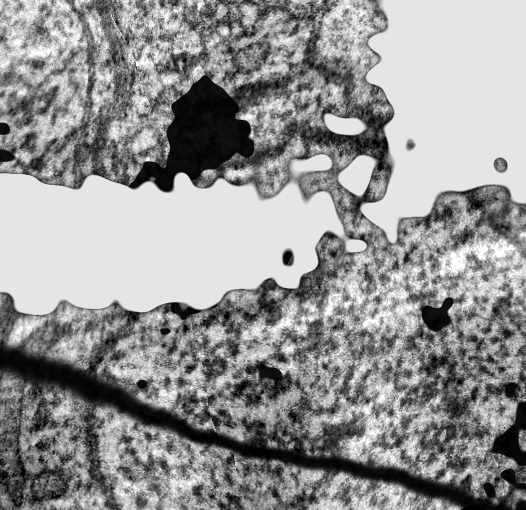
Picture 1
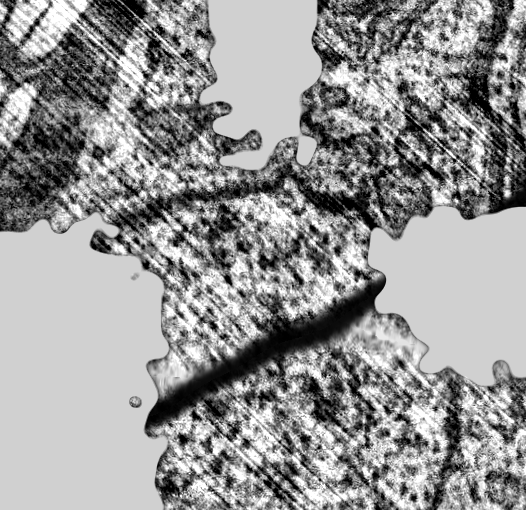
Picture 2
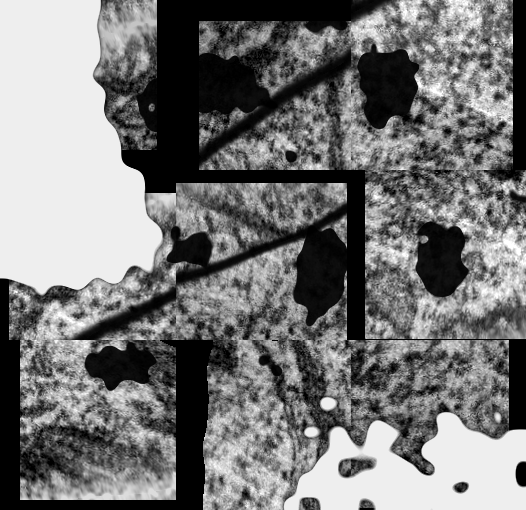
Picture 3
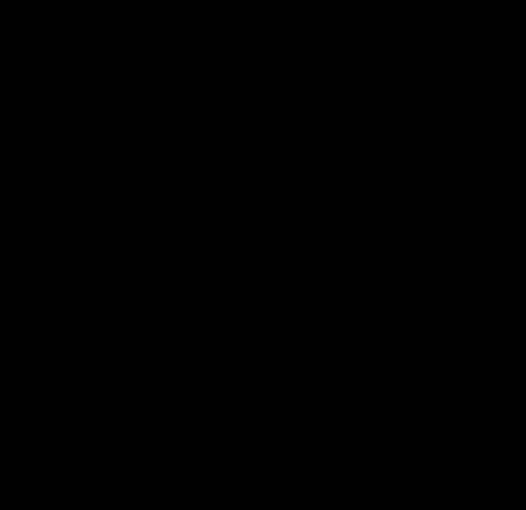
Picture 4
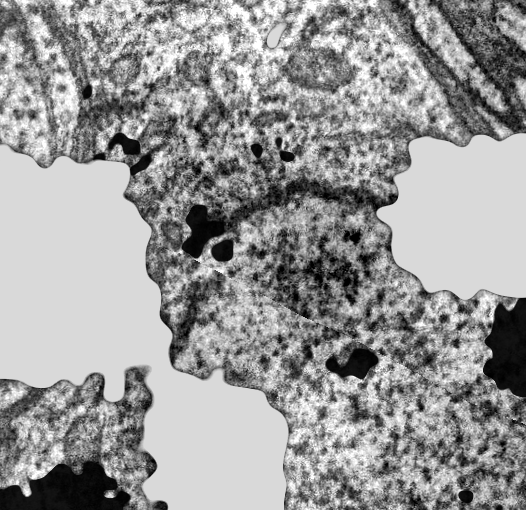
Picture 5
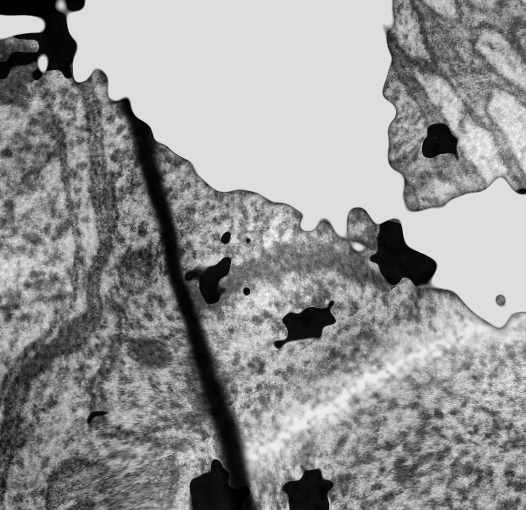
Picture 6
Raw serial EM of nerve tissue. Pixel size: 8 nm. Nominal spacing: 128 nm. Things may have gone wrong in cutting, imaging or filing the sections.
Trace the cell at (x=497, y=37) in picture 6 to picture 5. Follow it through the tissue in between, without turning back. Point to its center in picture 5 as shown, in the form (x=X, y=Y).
(x=513, y=23)

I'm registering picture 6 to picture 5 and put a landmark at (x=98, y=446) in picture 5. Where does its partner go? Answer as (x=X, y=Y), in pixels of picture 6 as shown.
(x=98, y=471)

